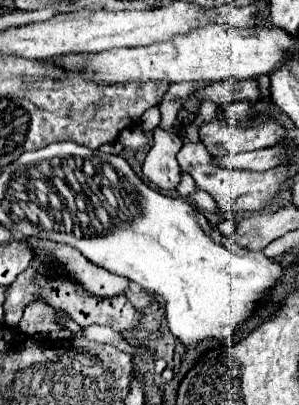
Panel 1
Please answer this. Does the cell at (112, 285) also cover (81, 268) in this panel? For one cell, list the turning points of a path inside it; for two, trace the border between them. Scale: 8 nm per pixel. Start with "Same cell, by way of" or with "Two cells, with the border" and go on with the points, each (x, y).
Same cell, by way of (96, 276)

